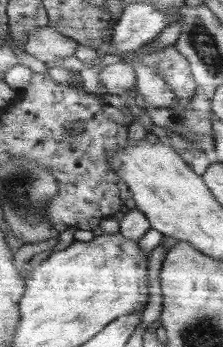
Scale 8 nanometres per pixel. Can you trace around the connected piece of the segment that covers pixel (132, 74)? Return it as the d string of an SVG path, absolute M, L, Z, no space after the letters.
M118 62L104 66L98 74L100 84L106 88L106 92L122 96L126 92L137 92L136 89L136 70L133 63Z

